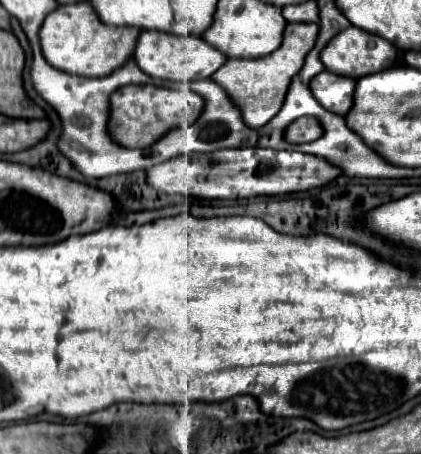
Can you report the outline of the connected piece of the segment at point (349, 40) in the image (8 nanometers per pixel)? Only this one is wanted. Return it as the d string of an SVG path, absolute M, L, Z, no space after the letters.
M349 26L343 32L339 32L321 52L321 60L323 60L325 70L341 74L341 76L349 76L349 78L361 78L361 76L385 70L391 64L395 64L397 56L399 56L397 48L393 44L389 46L389 42L385 38L379 38L379 36L369 34L369 32L355 28L355 26Z

